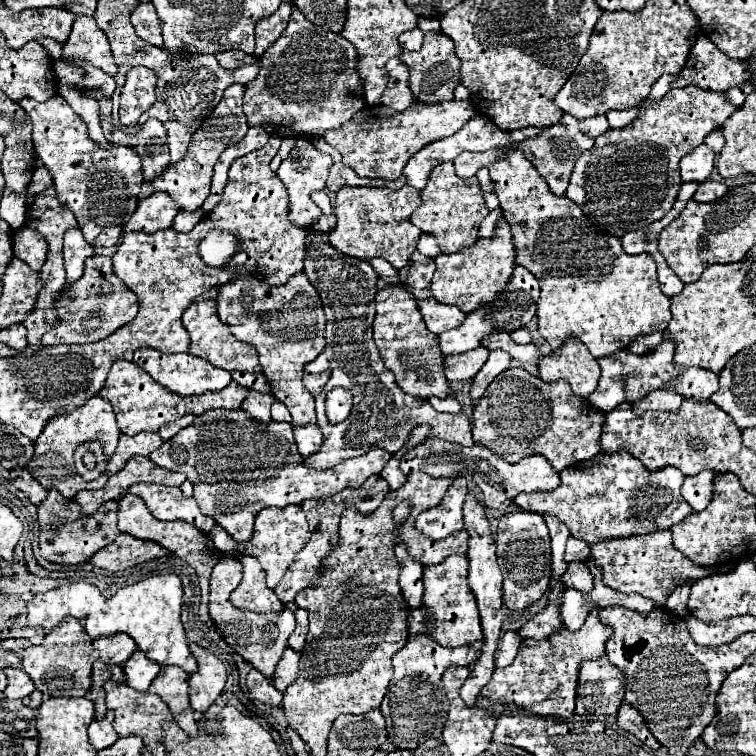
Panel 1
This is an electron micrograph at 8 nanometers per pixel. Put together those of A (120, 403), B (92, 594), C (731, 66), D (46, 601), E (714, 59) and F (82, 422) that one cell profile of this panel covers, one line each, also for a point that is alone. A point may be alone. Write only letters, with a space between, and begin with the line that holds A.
A
B D
C E
F

